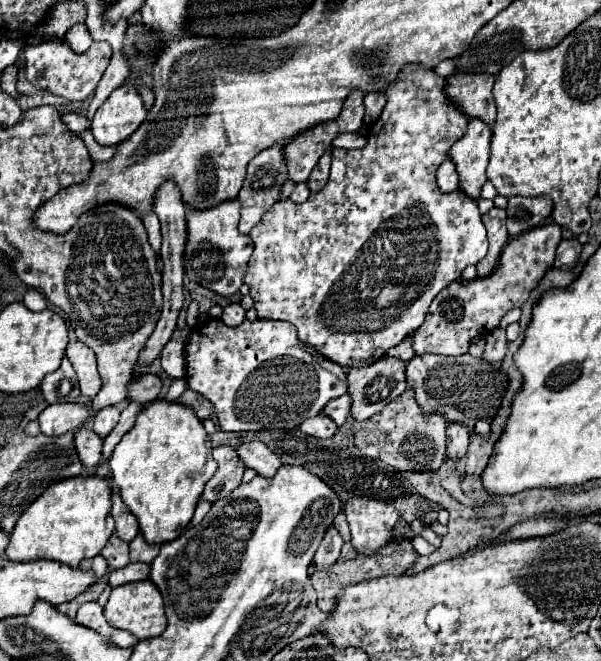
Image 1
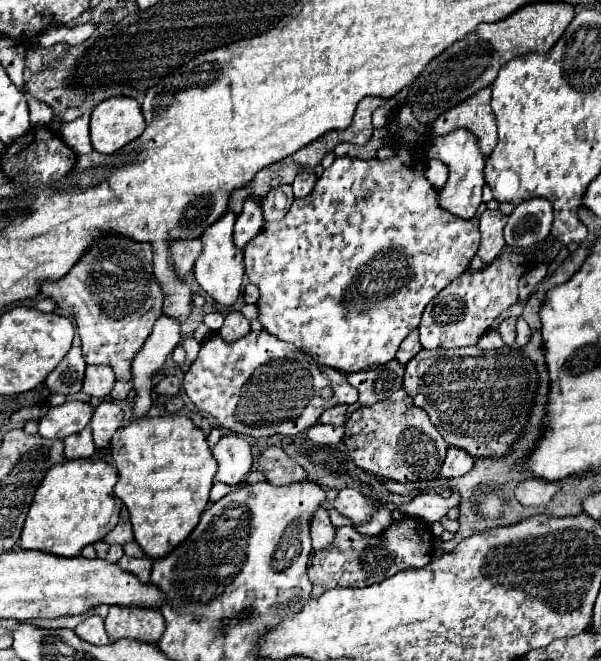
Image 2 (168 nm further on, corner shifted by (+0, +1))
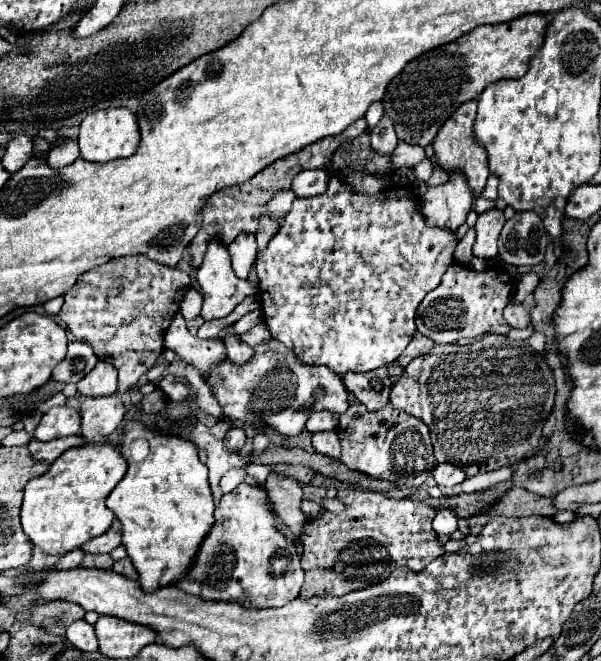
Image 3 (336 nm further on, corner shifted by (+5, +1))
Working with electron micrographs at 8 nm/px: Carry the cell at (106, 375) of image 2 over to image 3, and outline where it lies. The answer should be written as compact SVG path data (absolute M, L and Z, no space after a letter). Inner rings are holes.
M99 361L79 383L77 389L85 397L113 395L117 389L117 369L111 363Z

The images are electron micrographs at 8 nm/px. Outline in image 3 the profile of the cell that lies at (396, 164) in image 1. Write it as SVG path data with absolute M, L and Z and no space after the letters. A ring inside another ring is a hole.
M333 175L333 177L329 177L325 193L321 193L317 197L295 199L283 227L277 231L277 235L273 235L273 239L269 241L269 245L265 249L257 251L253 269L259 277L257 297L259 297L263 315L265 315L265 325L269 327L273 339L279 339L285 347L289 347L293 353L297 353L297 357L307 365L325 365L339 375L343 375L347 371L365 373L365 371L373 371L377 367L389 365L389 363L397 361L397 357L405 351L407 343L411 341L411 337L415 333L415 311L417 311L419 303L423 301L423 297L441 283L441 277L445 275L449 265L455 261L453 253L455 253L457 243L459 243L459 239L455 237L453 231L433 227L427 223L413 189L395 187L395 189L385 189L381 193L375 193L375 195L363 195L363 193L355 191L355 187L349 185L341 175Z

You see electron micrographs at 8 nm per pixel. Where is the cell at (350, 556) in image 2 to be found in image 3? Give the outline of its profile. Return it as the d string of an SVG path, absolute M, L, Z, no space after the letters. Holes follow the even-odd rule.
M341 489L337 495L347 505L347 511L309 519L309 527L305 527L305 539L301 541L301 567L305 571L301 599L315 595L341 597L385 581L397 567L405 565L419 571L443 553L437 533L431 527L433 515L437 513L435 507L365 489Z

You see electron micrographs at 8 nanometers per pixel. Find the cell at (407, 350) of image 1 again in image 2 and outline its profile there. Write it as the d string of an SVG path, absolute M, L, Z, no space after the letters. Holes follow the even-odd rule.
M414 329L414 331L408 335L408 339L402 343L402 347L398 349L396 359L398 359L402 365L406 365L418 351L422 351L422 345L420 345L420 339L418 339L418 331Z

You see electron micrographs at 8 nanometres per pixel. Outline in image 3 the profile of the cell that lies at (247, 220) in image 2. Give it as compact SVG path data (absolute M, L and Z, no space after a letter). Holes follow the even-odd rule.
M241 233L235 237L233 243L227 245L229 255L231 255L231 263L233 263L233 271L237 277L247 279L255 253L257 253L257 243L255 243L255 235L253 233Z

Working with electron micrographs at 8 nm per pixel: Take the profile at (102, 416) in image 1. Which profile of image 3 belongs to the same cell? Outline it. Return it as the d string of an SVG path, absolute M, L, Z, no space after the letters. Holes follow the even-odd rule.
M117 395L85 399L81 405L81 435L87 443L105 443L123 417L125 405Z

